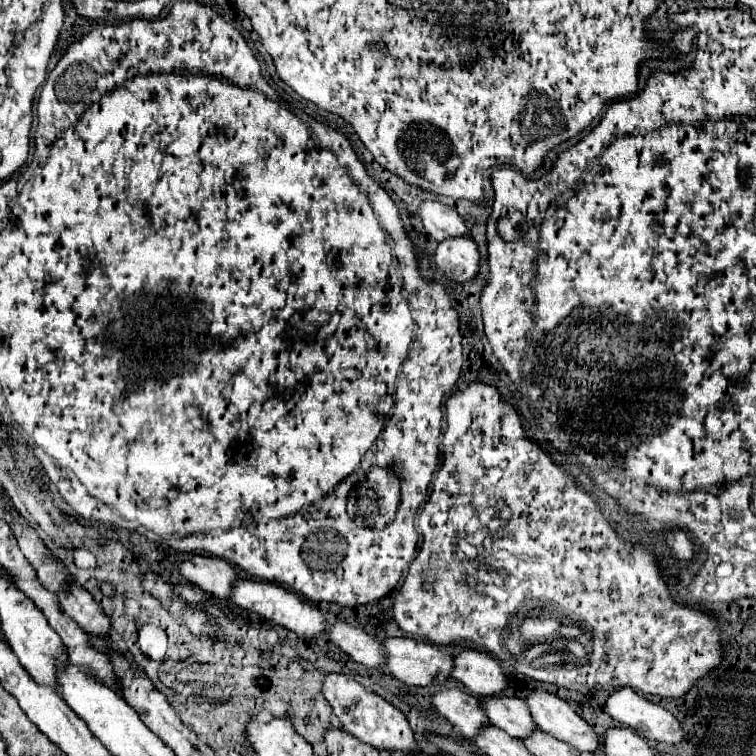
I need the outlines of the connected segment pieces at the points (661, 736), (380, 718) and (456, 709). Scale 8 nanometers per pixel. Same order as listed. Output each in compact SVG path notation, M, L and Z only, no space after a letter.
M619 689L607 699L609 715L623 727L633 729L649 741L677 745L685 733L681 723L661 705L647 701L633 689Z
M329 673L323 681L321 691L323 691L325 699L329 701L329 705L333 707L335 717L341 721L341 725L349 733L353 733L355 737L373 745L379 751L395 751L397 749L397 751L413 753L411 745L415 745L415 737L409 727L409 721L391 703L387 703L385 699L381 699L375 693L367 693L361 683L357 683L351 677L345 677L341 673Z
M443 689L433 697L433 707L447 717L463 737L471 739L475 737L475 729L483 725L483 721L489 721L481 701L473 695L463 693L461 689Z

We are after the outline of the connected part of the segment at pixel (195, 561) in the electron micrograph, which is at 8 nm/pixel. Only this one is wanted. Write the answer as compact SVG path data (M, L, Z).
M191 557L181 563L181 575L193 585L201 587L205 593L229 601L231 585L239 581L239 573L227 561L217 557Z

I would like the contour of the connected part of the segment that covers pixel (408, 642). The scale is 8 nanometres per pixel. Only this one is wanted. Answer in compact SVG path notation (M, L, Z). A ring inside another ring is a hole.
M395 637L383 641L387 651L387 671L411 687L427 687L437 675L449 677L453 657L443 649L411 639Z

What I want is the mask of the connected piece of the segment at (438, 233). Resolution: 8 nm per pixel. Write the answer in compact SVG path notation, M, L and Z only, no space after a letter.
M425 201L421 205L419 213L421 213L427 233L435 241L443 241L447 237L469 237L469 229L467 229L465 221L457 215L457 211L453 211L447 205L441 205L435 201Z

